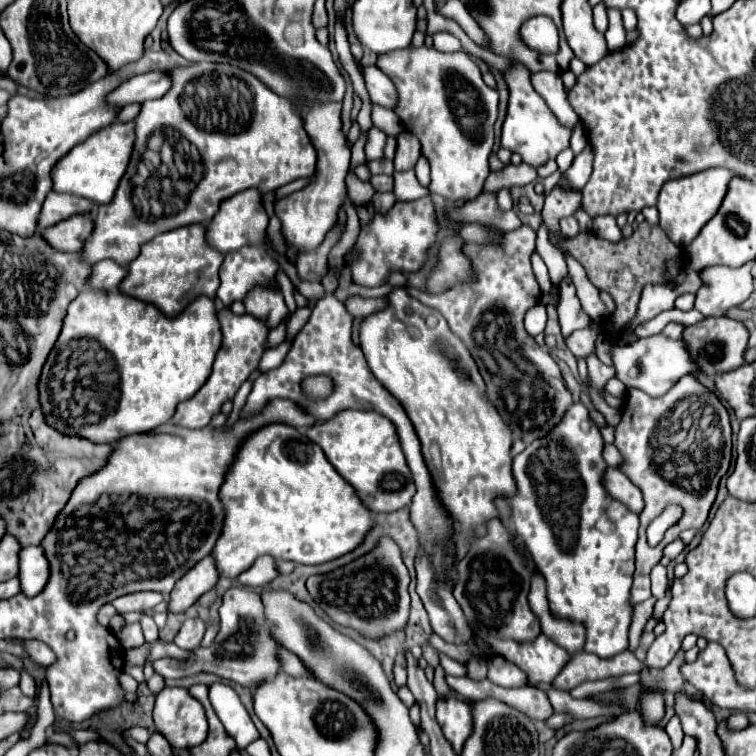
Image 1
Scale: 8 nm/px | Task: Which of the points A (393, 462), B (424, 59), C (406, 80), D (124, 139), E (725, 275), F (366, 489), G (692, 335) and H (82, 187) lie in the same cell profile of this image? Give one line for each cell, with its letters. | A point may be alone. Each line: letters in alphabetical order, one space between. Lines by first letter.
A F
B C
D H
E
G

